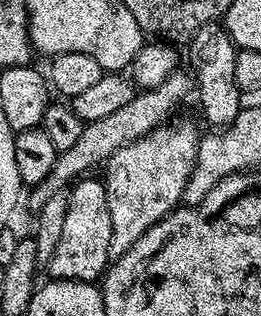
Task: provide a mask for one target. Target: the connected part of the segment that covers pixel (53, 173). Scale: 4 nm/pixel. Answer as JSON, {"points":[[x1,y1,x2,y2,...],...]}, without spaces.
{"points":[[178,69,165,79,161,85,138,92,133,100,114,113,109,113,106,117,101,117,98,121,84,124,79,140,72,148,60,152,54,161,53,169,49,171,49,176,44,181,34,184,30,188,29,201,33,207,45,205,50,197,57,192,66,190,75,180,97,165,106,164,109,156,125,145,132,144,133,141,154,131,162,126,165,120,195,89,194,76,185,69]]}

